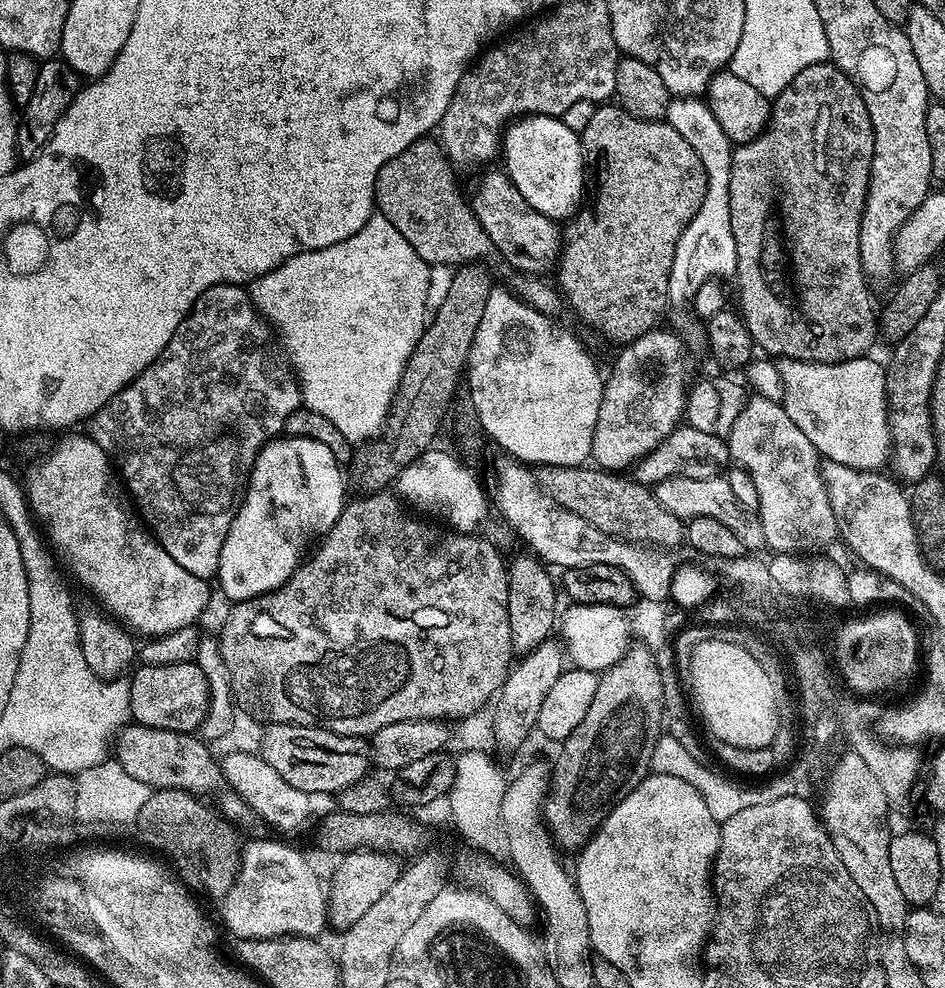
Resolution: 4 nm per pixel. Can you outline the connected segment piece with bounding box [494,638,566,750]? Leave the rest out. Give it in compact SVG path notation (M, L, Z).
M556 638L543 640L533 652L529 652L519 662L513 663L504 685L494 700L494 738L497 749L518 750L522 747L527 736L536 730L538 710L542 710L542 702L550 691L550 686L558 682L558 678L565 670L566 652L561 641Z

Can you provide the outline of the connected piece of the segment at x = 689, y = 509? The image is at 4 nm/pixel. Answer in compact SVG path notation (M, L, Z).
M720 476L701 479L670 477L669 480L655 485L654 491L658 502L662 502L662 506L666 506L666 510L670 510L670 514L674 514L678 519L687 522L694 518L718 518L718 522L730 526L730 530L734 530L734 534L742 538L745 549L760 550L756 548L765 547L759 515L747 512L742 502L734 498L734 490L730 490L730 482L726 478Z

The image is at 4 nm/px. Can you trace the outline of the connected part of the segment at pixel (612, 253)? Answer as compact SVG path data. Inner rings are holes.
M612 102L601 103L597 108L600 109L585 122L584 132L582 128L579 133L580 143L584 145L587 163L589 165L596 164L596 201L593 202L592 208L581 207L580 211L571 217L570 223L567 225L569 228L568 232L566 228L566 239L563 241L562 255L558 261L558 273L560 272L558 288L566 297L567 303L568 300L572 303L572 308L582 323L589 324L598 335L605 336L610 343L616 344L615 346L627 346L637 340L639 336L653 331L659 325L656 323L664 316L664 307L666 309L669 307L668 279L670 278L670 270L674 266L678 238L684 233L686 226L694 218L694 214L698 214L698 210L706 198L708 175L704 169L702 158L694 150L694 146L690 146L690 142L686 142L686 138L682 138L682 134L678 134L678 130L674 130L674 126L659 120L634 118L625 108Z

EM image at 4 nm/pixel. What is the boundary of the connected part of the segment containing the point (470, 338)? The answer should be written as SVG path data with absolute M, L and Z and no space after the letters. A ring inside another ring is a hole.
M487 263L462 264L455 269L448 293L440 300L436 313L420 335L418 346L410 354L396 387L392 405L379 436L369 439L365 448L357 447L350 465L350 488L360 496L383 492L403 468L410 466L423 452L433 447L432 439L440 432L440 423L448 412L448 403L456 392L460 374L465 373L472 354L478 322L486 314L486 302L494 287Z

